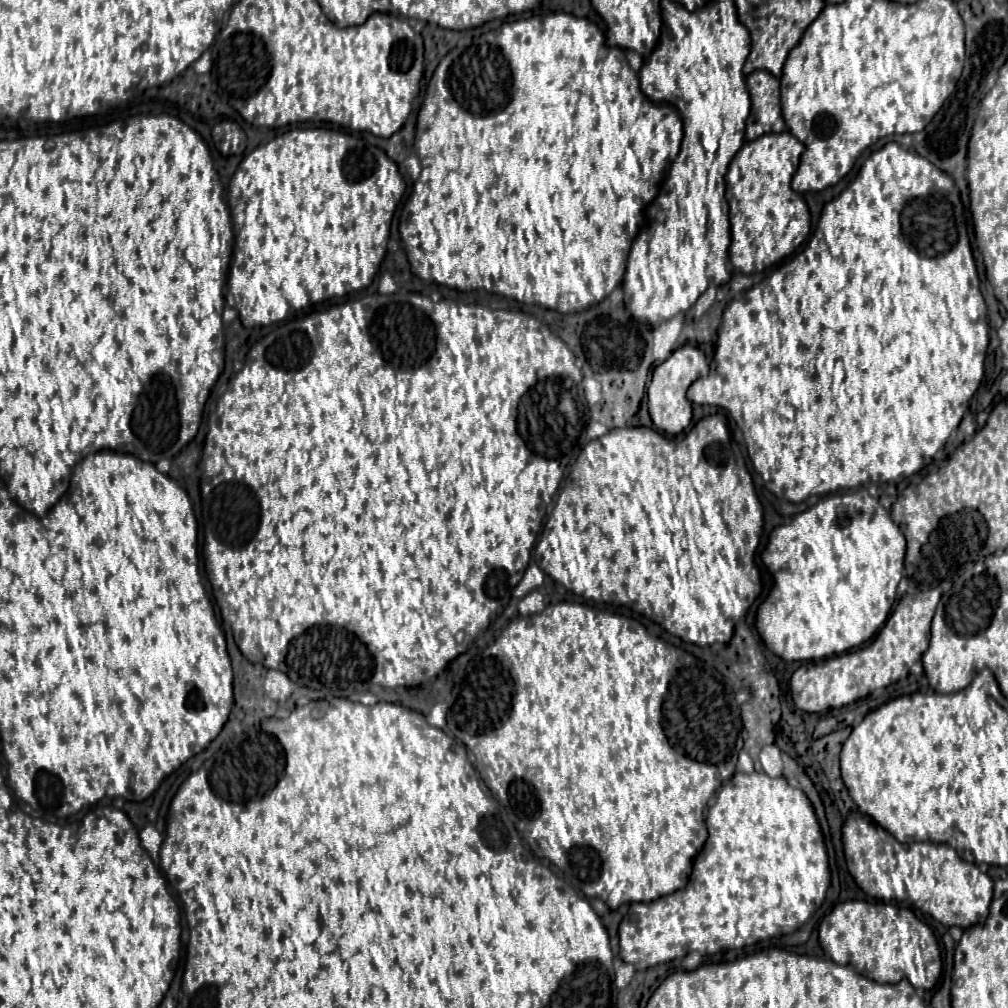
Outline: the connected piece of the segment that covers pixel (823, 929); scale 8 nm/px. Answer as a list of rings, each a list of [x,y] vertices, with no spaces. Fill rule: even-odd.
[[[862,900],[844,902],[838,904],[820,924],[820,946],[826,950],[826,954],[836,962],[842,964],[842,938],[846,944],[846,964],[852,964],[854,970],[878,984],[896,984],[902,978],[908,978],[914,988],[932,990],[942,974],[942,956],[938,942],[932,934],[932,930],[920,922],[910,908],[896,908],[890,904],[870,904]]]

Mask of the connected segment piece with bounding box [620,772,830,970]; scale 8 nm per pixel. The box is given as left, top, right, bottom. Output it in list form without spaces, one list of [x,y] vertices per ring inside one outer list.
[[[736,772],[724,784],[724,788],[720,790],[716,804],[708,810],[706,826],[708,826],[708,834],[710,836],[708,836],[708,842],[704,844],[702,852],[694,860],[694,870],[692,870],[692,876],[690,876],[688,884],[682,890],[678,890],[678,892],[674,892],[670,896],[662,896],[662,898],[658,898],[654,902],[632,904],[628,914],[620,922],[620,956],[622,956],[624,962],[632,964],[636,970],[646,970],[650,966],[656,966],[656,964],[662,964],[662,962],[670,962],[674,958],[684,958],[690,952],[716,954],[718,950],[724,950],[724,948],[742,948],[744,942],[746,944],[756,944],[756,942],[766,940],[766,938],[792,934],[802,924],[806,924],[810,920],[810,916],[822,906],[822,902],[826,898],[826,890],[830,888],[830,868],[828,868],[828,856],[826,856],[826,846],[824,846],[824,840],[822,840],[820,824],[816,820],[814,808],[812,808],[810,800],[806,798],[806,794],[800,788],[790,786],[784,778],[770,778],[764,772],[752,772],[752,774]]]

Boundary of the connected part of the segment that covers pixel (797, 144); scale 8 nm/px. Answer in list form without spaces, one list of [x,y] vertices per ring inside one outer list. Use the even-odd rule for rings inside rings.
[[[790,132],[766,134],[746,142],[730,162],[726,182],[730,200],[732,244],[730,262],[744,274],[764,272],[779,264],[804,245],[811,236],[808,206],[798,192],[790,188],[790,180],[798,170],[804,144]]]

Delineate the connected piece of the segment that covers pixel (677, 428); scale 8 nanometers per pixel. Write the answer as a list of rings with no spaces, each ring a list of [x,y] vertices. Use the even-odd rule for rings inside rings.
[[[694,346],[678,348],[666,362],[662,362],[654,370],[652,382],[648,386],[648,410],[650,410],[652,422],[658,430],[662,430],[670,436],[680,436],[688,430],[688,426],[692,422],[692,406],[686,398],[686,392],[692,382],[696,382],[698,378],[706,378],[706,376],[708,376],[706,356],[702,350],[698,350]]]

